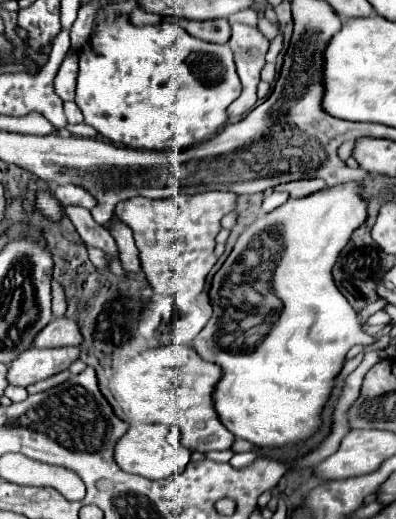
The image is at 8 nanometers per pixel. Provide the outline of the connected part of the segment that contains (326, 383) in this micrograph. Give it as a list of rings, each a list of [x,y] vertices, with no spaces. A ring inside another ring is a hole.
[[[349,182],[349,184],[341,184],[341,186],[333,186],[333,188],[325,188],[317,194],[311,194],[307,198],[301,200],[287,200],[283,206],[279,206],[277,210],[265,214],[263,218],[257,218],[235,242],[231,254],[227,256],[225,264],[219,268],[219,272],[213,276],[211,282],[211,290],[209,290],[209,298],[211,304],[215,308],[215,316],[211,318],[209,326],[207,326],[207,334],[199,334],[193,340],[193,348],[197,344],[197,340],[205,340],[207,348],[209,348],[209,358],[211,362],[217,362],[217,366],[221,366],[221,380],[217,382],[215,390],[213,390],[213,402],[215,402],[215,410],[223,422],[225,428],[229,428],[237,438],[249,440],[255,446],[283,446],[289,442],[299,442],[307,436],[311,436],[317,428],[319,428],[319,414],[329,398],[329,392],[333,388],[333,380],[339,374],[343,362],[345,362],[345,354],[351,346],[360,344],[363,346],[371,345],[375,342],[375,338],[367,336],[361,328],[361,320],[359,316],[353,312],[353,308],[349,306],[349,302],[345,300],[345,296],[341,296],[337,292],[337,286],[333,284],[333,276],[331,276],[331,268],[339,256],[339,252],[343,250],[343,246],[347,244],[351,232],[355,228],[359,228],[367,218],[367,210],[365,210],[365,200],[361,198],[361,184],[359,182]]]

